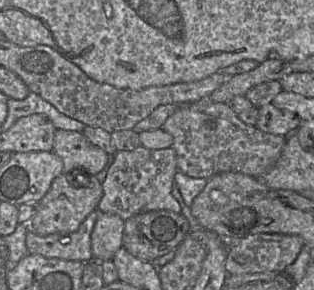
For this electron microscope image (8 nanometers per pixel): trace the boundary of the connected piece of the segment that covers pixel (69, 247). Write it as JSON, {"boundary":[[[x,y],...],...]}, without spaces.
{"boundary":[[[98,209],[91,212],[78,230],[72,233],[54,233],[48,236],[40,236],[29,229],[26,236],[28,254],[83,263],[93,260],[91,233],[101,213],[103,212]]]}

